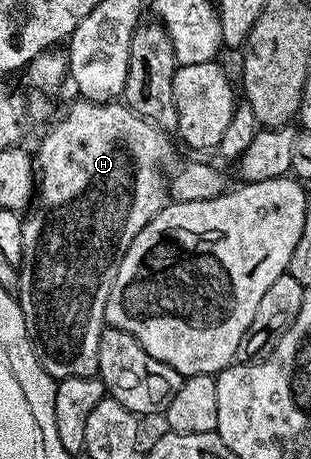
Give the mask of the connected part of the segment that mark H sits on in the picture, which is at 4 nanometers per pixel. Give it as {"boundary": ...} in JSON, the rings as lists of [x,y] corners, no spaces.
{"boundary":[[[76,98],[68,108],[68,113],[45,134],[40,140],[40,149],[34,152],[34,168],[38,173],[38,187],[34,192],[34,203],[30,211],[23,217],[22,226],[22,258],[18,265],[20,275],[20,288],[18,299],[20,309],[26,318],[26,330],[36,347],[36,363],[41,364],[52,375],[53,380],[59,382],[66,378],[86,378],[98,373],[98,338],[106,327],[104,311],[106,302],[110,298],[110,290],[114,286],[114,278],[118,274],[118,266],[134,238],[138,238],[138,230],[154,218],[169,203],[168,190],[169,177],[164,176],[164,167],[172,160],[176,148],[172,145],[173,137],[156,128],[148,120],[134,114],[131,108],[123,102],[101,102],[99,100],[86,100]]]}

